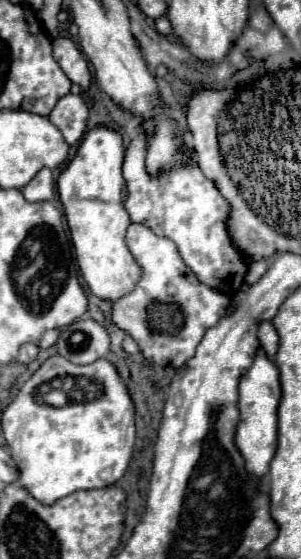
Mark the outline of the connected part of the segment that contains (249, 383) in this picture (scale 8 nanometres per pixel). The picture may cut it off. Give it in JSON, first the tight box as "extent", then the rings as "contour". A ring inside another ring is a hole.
{"extent":[236,348,282,478],"contour":[[[258,348],[252,366],[240,378],[240,424],[236,430],[236,446],[246,462],[246,472],[254,478],[264,478],[268,474],[270,460],[274,458],[278,446],[278,396],[282,396],[282,388],[278,384],[278,366],[262,348]]]}

